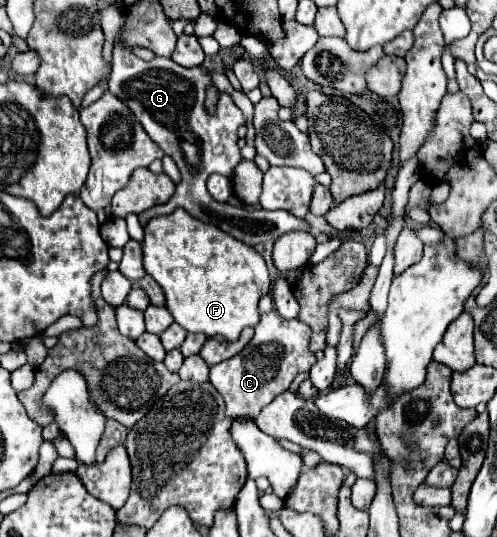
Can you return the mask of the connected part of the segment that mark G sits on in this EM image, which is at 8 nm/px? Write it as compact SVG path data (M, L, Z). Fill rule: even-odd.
M122 34L114 40L112 50L112 74L108 88L112 94L122 98L126 106L134 112L134 116L140 120L142 128L148 132L148 136L164 150L166 156L170 156L180 174L182 180L176 184L176 192L164 206L154 206L152 210L146 210L138 214L138 220L142 226L148 224L150 218L172 214L176 208L184 208L190 216L214 224L226 234L238 238L240 242L248 246L256 246L260 242L276 240L284 232L292 230L304 230L310 232L310 224L300 218L292 218L288 212L268 212L268 210L246 210L236 208L230 204L216 202L206 192L206 180L210 174L232 174L234 166L242 160L240 148L238 148L238 136L236 130L246 124L246 118L242 110L232 102L228 94L222 94L216 106L216 114L208 116L204 110L204 96L206 86L212 84L212 78L202 68L184 68L168 58L154 58L150 62L138 58L130 48L122 46ZM128 82L134 82L128 86Z

